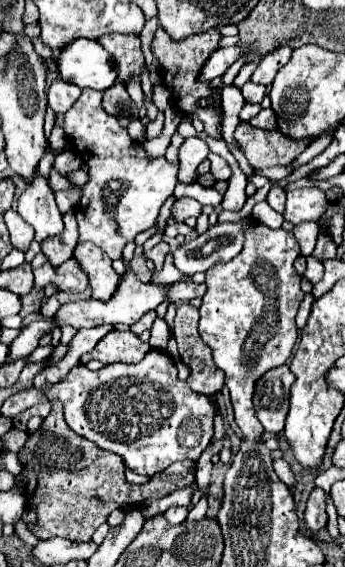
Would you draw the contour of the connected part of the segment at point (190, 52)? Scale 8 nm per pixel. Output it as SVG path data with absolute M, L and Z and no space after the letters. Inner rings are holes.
M158 28L154 34L154 40L152 40L152 46L150 46L152 54L158 60L160 76L172 94L172 104L174 104L176 112L182 116L198 118L204 124L204 132L214 140L222 140L222 112L218 106L206 106L206 108L200 106L200 98L210 98L216 92L216 88L212 88L210 82L200 82L200 72L202 72L206 60L210 58L210 54L214 50L218 50L220 38L222 38L222 34L214 28L214 30L206 30L202 34L184 38L182 42L174 42L162 28Z

